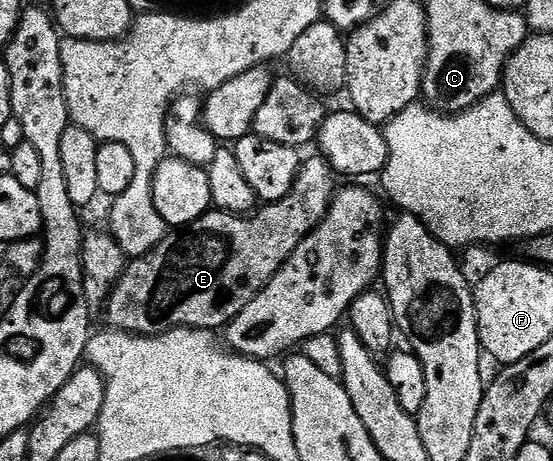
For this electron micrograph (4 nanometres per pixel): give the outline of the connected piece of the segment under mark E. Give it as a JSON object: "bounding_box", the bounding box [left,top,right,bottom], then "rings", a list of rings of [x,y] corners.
{"bounding_box":[107,157,337,334],"rings":[[[314,157],[300,165],[293,188],[281,201],[260,205],[246,216],[212,209],[190,226],[168,232],[157,248],[134,259],[107,298],[108,323],[137,334],[164,334],[178,326],[212,332],[226,327],[327,215],[337,178],[324,158]]]}

